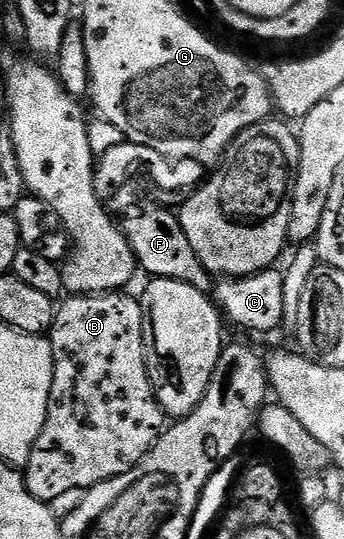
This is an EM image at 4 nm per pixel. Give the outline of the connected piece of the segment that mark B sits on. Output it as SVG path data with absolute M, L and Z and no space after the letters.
M108 292L105 294L77 294L66 299L68 302L55 311L55 322L49 331L49 341L53 348L53 388L49 396L49 412L45 420L45 428L41 428L41 436L37 436L37 444L33 444L33 452L25 467L25 477L29 492L37 500L55 504L58 498L71 494L74 490L86 492L93 486L113 480L125 472L129 472L150 450L155 447L163 431L168 429L169 419L164 414L161 404L155 395L151 377L147 371L147 316L143 303L138 297L130 298L127 292Z

